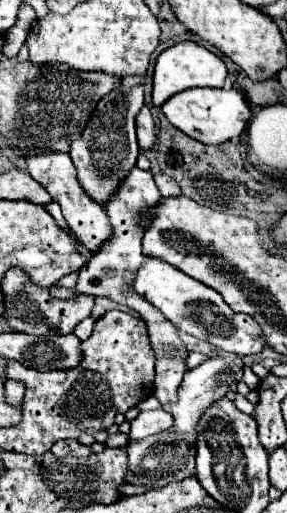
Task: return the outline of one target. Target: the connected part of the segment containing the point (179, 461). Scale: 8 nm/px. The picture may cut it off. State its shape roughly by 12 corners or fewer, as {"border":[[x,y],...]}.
{"border":[[208,359],[186,371],[168,431],[128,441],[130,485],[192,477],[202,413],[242,369]]}

